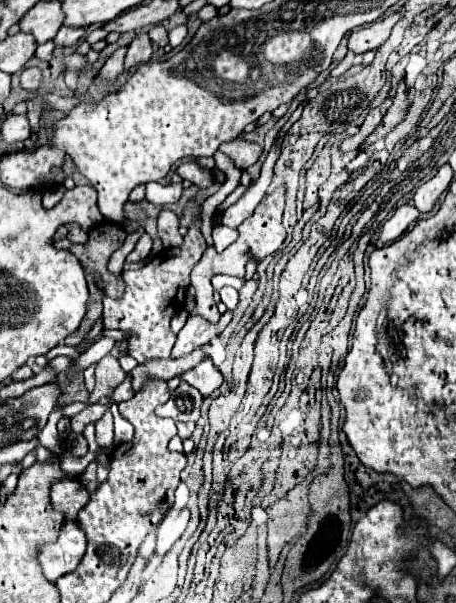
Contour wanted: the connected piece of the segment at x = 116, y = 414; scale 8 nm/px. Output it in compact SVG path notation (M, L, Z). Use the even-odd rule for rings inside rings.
M117 404L110 407L110 411L114 419L114 442L116 445L132 440L134 435L134 427L130 422L122 417Z

